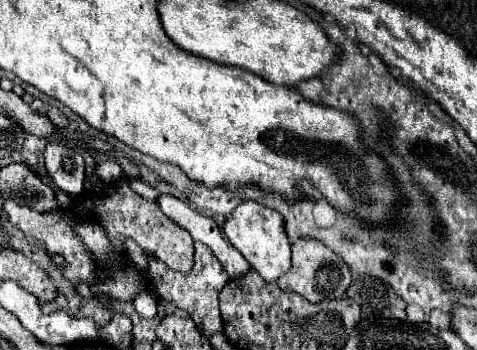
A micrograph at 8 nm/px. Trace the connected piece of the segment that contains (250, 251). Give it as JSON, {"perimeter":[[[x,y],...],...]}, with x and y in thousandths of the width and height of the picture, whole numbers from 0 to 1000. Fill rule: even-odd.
{"perimeter":[[[537,574],[503,580],[482,626],[465,643],[478,689],[512,729],[528,769],[537,769],[553,803],[579,803],[608,769],[608,694],[595,660],[595,626],[574,597],[562,597]]]}

